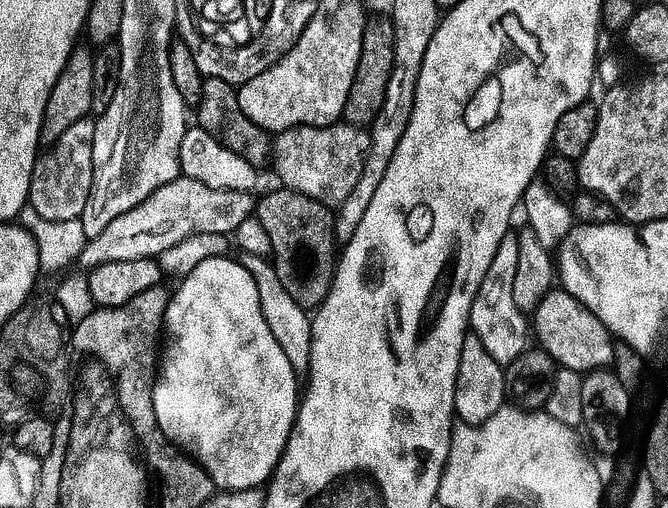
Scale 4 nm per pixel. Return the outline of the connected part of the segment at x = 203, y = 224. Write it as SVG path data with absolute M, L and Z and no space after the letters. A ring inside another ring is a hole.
M185 176L160 187L156 193L143 200L138 207L114 220L105 232L89 241L78 261L79 267L93 270L104 264L160 258L168 250L178 246L195 234L218 234L229 237L240 228L242 221L248 220L255 213L255 199L251 193L216 191L205 183Z

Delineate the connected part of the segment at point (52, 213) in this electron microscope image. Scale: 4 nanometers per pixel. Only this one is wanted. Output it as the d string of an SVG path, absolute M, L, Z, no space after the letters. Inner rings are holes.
M88 118L82 119L70 130L66 130L66 134L62 134L62 138L58 138L47 149L45 156L43 153L37 159L36 167L32 170L30 200L55 222L81 218L86 210L94 182L94 138L95 123Z

